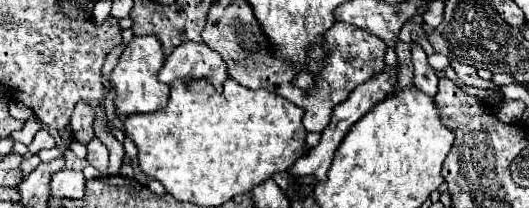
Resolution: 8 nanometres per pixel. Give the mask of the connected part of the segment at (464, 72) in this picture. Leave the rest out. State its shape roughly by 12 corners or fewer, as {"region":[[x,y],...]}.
{"region":[[458,61],[450,63],[458,79],[470,87],[496,87],[480,79],[476,69]]}

